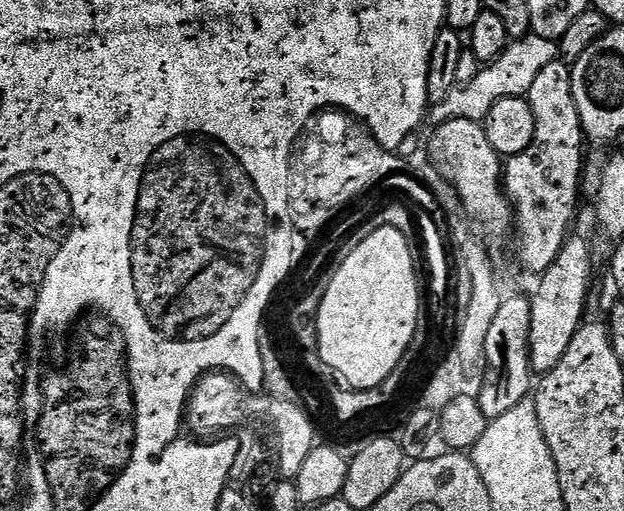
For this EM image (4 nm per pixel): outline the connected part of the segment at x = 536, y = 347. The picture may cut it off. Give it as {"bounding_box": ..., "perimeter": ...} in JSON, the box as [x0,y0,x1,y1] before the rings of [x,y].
{"bounding_box":[530,235,594,374],"perimeter":[[[577,235],[567,240],[565,247],[556,255],[556,263],[541,274],[538,290],[532,293],[530,310],[530,368],[535,374],[550,373],[564,359],[564,351],[568,351],[568,343],[576,335],[576,331],[584,323],[582,312],[586,309],[586,292],[590,289],[590,272],[594,269],[594,261],[590,258],[590,249]]]}

